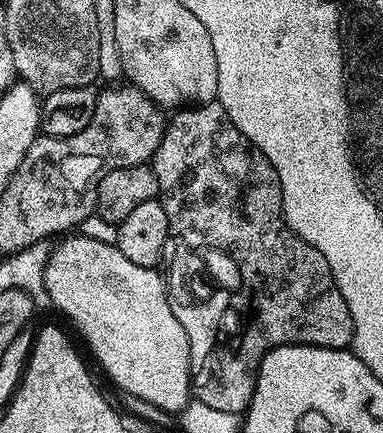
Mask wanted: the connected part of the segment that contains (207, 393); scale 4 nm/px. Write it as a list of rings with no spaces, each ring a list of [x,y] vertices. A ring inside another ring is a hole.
[[[219,100],[186,107],[173,115],[165,126],[163,141],[152,160],[160,191],[158,199],[163,203],[169,230],[175,236],[177,233],[181,242],[194,249],[218,249],[229,253],[240,268],[240,277],[244,280],[244,289],[252,304],[252,318],[240,337],[236,354],[233,357],[217,356],[210,368],[199,370],[193,376],[190,393],[195,400],[215,410],[240,415],[252,402],[256,375],[269,351],[277,349],[279,345],[320,345],[323,349],[348,349],[352,344],[352,316],[322,251],[310,247],[306,239],[299,237],[285,223],[280,180],[273,165],[234,127],[229,113]]]

